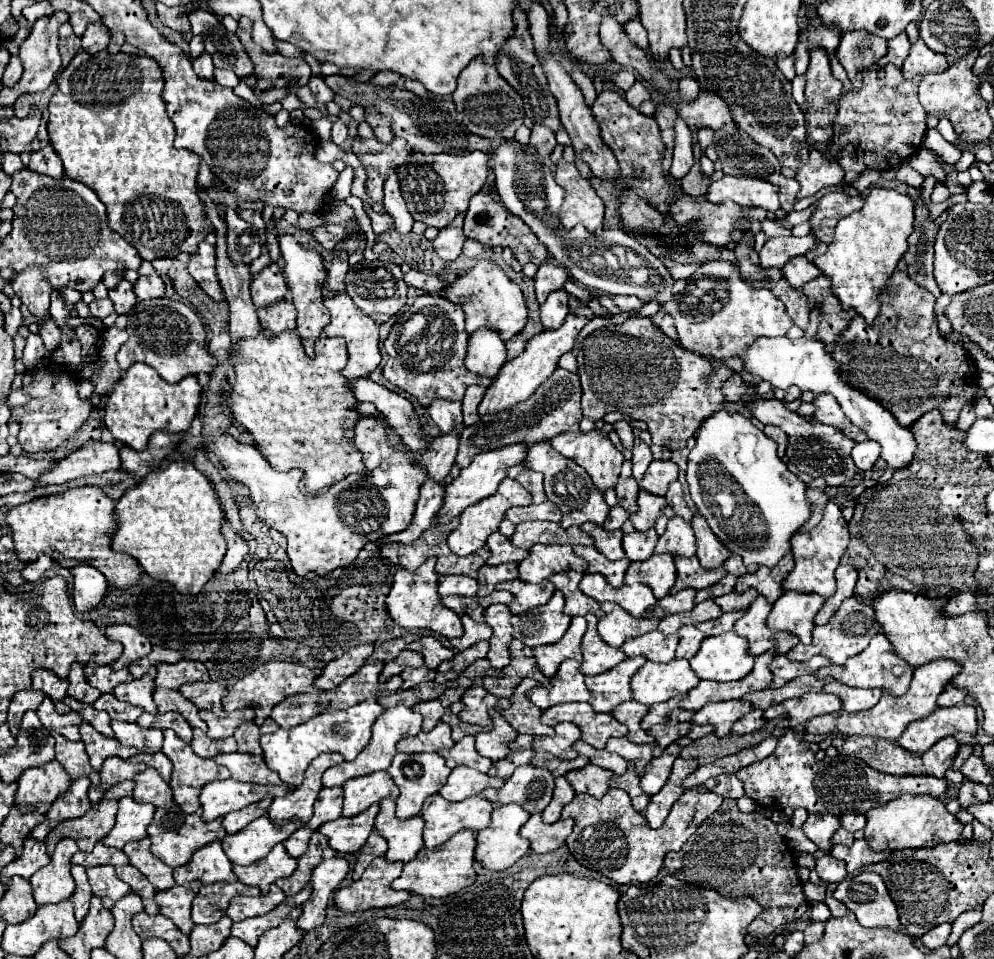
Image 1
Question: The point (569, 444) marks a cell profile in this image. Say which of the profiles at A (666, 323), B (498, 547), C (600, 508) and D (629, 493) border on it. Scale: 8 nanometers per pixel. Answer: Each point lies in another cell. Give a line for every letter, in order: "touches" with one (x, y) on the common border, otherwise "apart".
A: apart
B: apart
C: touches (576, 463)
D: touches (618, 474)

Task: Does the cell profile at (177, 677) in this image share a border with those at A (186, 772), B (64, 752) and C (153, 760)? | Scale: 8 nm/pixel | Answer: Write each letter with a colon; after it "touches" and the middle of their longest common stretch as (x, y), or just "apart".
A: apart
B: apart
C: apart

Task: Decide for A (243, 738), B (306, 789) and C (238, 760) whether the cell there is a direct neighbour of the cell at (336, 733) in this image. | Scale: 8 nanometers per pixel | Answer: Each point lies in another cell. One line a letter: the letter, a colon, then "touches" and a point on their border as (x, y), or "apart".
A: touches (260, 745)
B: touches (314, 758)
C: touches (272, 769)

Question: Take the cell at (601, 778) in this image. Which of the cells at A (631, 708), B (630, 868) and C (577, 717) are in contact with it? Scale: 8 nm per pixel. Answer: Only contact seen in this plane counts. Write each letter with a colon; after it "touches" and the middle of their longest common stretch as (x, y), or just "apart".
A: apart
B: touches (593, 795)
C: apart

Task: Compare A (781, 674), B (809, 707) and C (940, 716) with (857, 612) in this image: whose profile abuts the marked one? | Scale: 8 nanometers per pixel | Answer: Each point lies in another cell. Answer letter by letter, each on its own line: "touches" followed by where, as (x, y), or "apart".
A: touches (810, 658)
B: apart
C: apart

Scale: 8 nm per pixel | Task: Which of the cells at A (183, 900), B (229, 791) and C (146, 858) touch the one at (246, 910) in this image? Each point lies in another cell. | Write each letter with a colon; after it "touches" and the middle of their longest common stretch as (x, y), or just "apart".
A: apart
B: apart
C: apart

